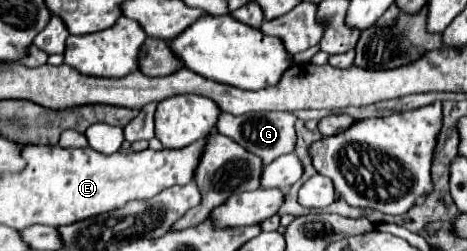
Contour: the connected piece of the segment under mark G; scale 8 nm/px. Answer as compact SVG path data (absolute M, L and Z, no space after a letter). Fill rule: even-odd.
M222 113L218 119L218 133L234 139L238 145L242 145L246 151L258 155L262 163L272 163L276 157L290 153L296 143L296 131L294 131L296 117L292 113L246 113L246 115L230 115Z

